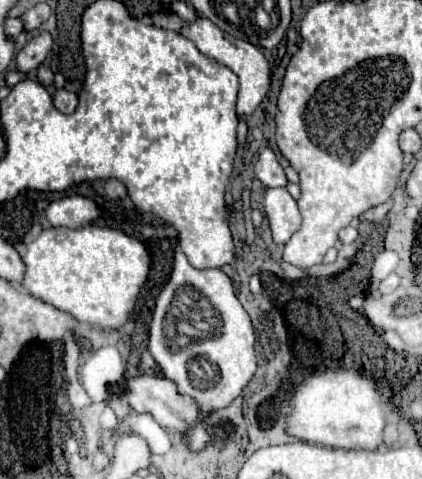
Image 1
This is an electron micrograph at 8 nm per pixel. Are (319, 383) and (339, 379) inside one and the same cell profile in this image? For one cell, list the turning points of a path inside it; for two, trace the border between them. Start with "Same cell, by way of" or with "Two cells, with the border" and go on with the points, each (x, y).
Same cell, by way of (329, 383)

